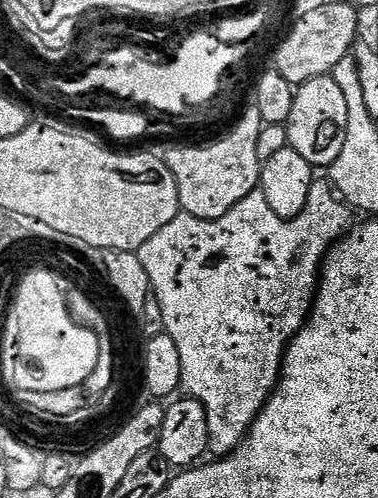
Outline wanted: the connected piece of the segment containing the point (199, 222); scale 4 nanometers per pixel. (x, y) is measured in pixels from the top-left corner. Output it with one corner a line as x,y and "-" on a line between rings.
317,178
310,189
310,197
306,209
297,219
283,219
270,209
263,191
257,189
250,192
230,213
226,213
217,219
199,219
187,213
177,215
170,225
158,229
146,245
142,245
138,252
142,261
142,266
149,273
151,294
154,296
154,303
160,306
160,315
164,318
163,330
174,339
176,349
181,353
182,373
179,386
187,392
191,398
198,400
208,411
209,417
209,441
211,446
216,449
216,455
223,457
239,447
246,436
248,430
252,428
252,422
260,416
260,410
268,403
268,398
276,390
276,384
280,382
280,372
284,365
284,355
289,343
301,327
308,322
308,316
312,313
312,305
316,301
316,293
320,285
320,276
324,260
328,258
328,252
332,250
338,237
343,236
349,230
348,223
349,204
345,203
338,194
335,187
331,186
327,178

